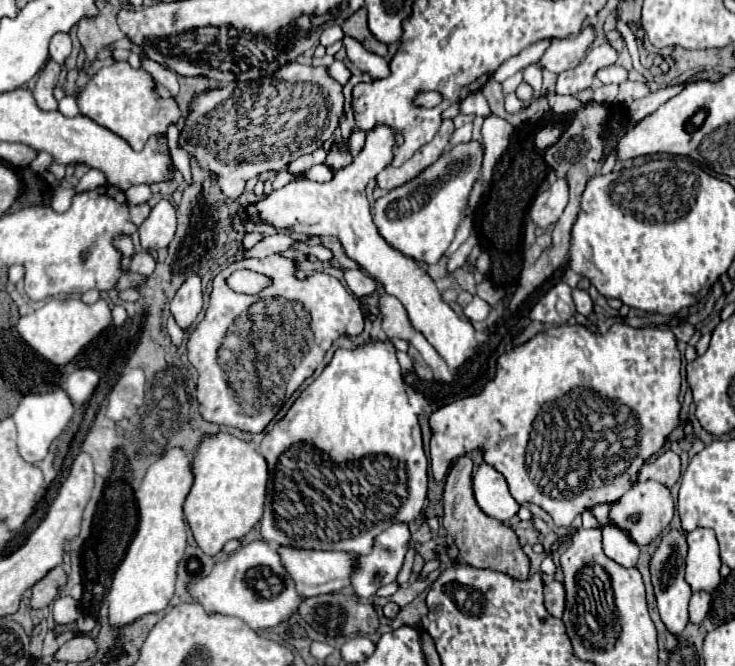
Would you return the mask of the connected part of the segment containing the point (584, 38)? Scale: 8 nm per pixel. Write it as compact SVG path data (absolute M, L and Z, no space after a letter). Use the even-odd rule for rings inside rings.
M584 28L578 38L566 38L566 40L552 40L552 46L544 52L540 59L540 66L554 74L560 74L564 70L570 70L578 66L578 62L584 56L584 50L594 40L592 28Z

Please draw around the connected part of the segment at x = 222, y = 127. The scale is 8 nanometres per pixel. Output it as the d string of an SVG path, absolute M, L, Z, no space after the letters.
M288 62L276 74L258 78L256 82L230 82L228 86L220 86L220 90L198 92L190 102L190 114L184 120L178 144L188 156L200 162L200 168L218 176L218 186L226 198L238 200L250 178L268 170L284 170L298 156L312 154L322 142L328 142L344 116L342 106L342 84L330 76L326 66Z

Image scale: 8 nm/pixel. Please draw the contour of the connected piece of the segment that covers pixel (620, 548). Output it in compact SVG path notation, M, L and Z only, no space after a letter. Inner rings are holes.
M608 522L604 526L602 536L604 536L606 556L610 556L612 560L616 560L618 564L622 564L626 568L636 566L640 546L636 546L636 542L632 542L628 538L628 534L624 534L624 530L620 530L618 526L612 526L612 522Z

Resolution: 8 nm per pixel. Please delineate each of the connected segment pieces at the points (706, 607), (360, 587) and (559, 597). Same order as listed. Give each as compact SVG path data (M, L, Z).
M694 592L690 598L690 622L698 624L707 617L712 603L711 594L708 592Z
M396 522L388 530L384 530L382 534L378 534L374 538L374 544L372 544L372 552L370 554L366 554L366 556L352 554L352 558L358 562L356 568L350 574L350 582L352 582L354 594L358 598L370 598L370 596L376 594L376 590L380 586L394 582L396 576L398 576L398 572L400 572L400 568L402 568L402 562L404 562L404 556L408 552L408 546L410 546L410 530L408 530L408 524L406 522Z
M550 582L544 586L544 606L554 618L562 618L564 612L564 586L560 582Z

